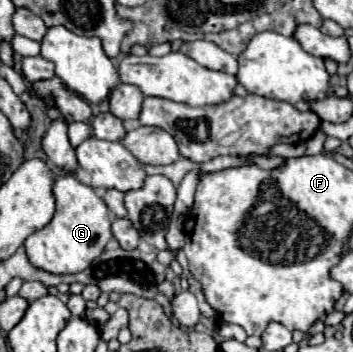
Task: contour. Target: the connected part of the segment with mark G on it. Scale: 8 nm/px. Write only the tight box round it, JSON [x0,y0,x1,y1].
[25,175,113,275]

